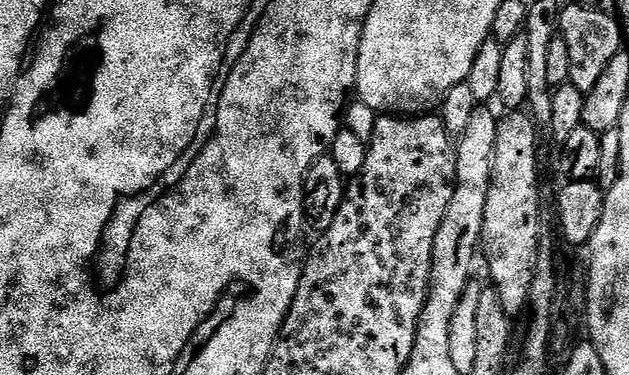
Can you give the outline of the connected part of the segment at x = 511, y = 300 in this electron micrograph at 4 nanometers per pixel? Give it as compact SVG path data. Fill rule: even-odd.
M508 111L496 122L498 139L494 143L494 163L490 191L486 199L486 215L482 227L482 257L488 260L488 273L492 276L491 288L496 289L502 308L511 319L528 309L530 283L534 279L538 247L540 246L540 161L536 158L536 132L538 126L524 111Z

